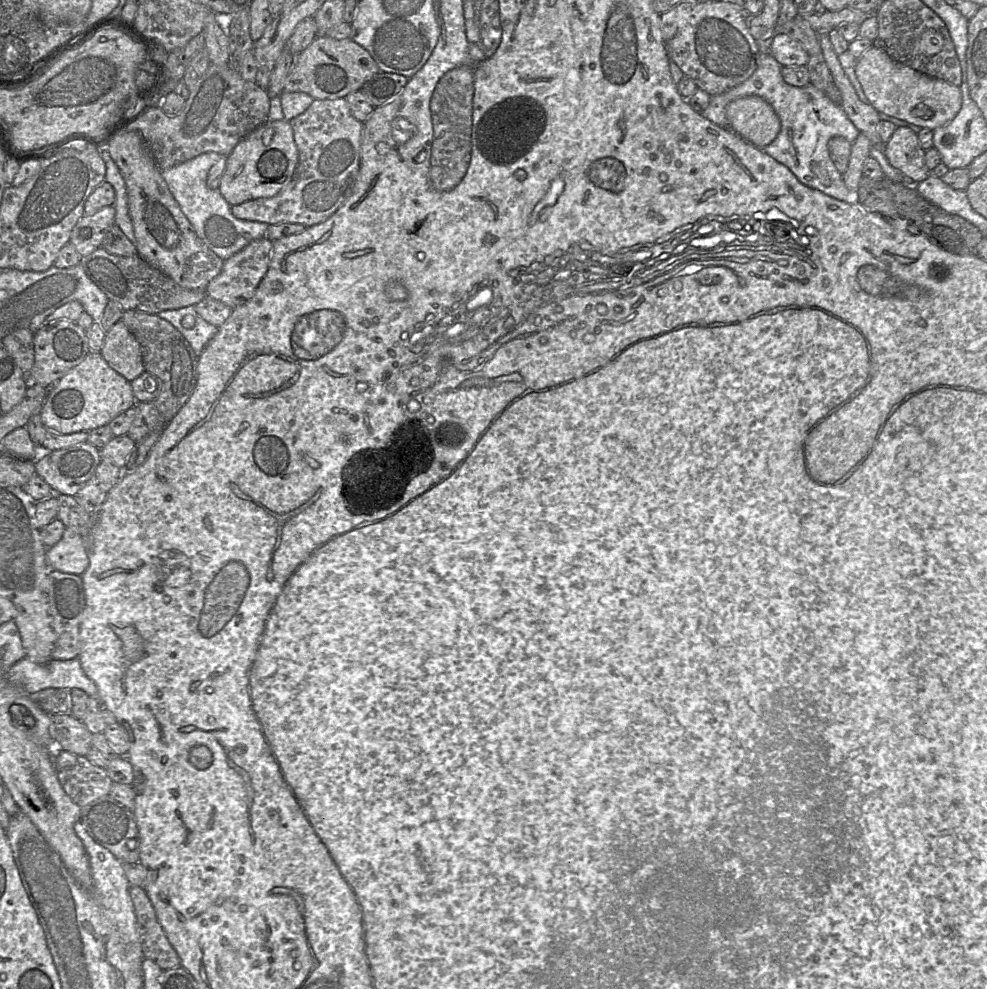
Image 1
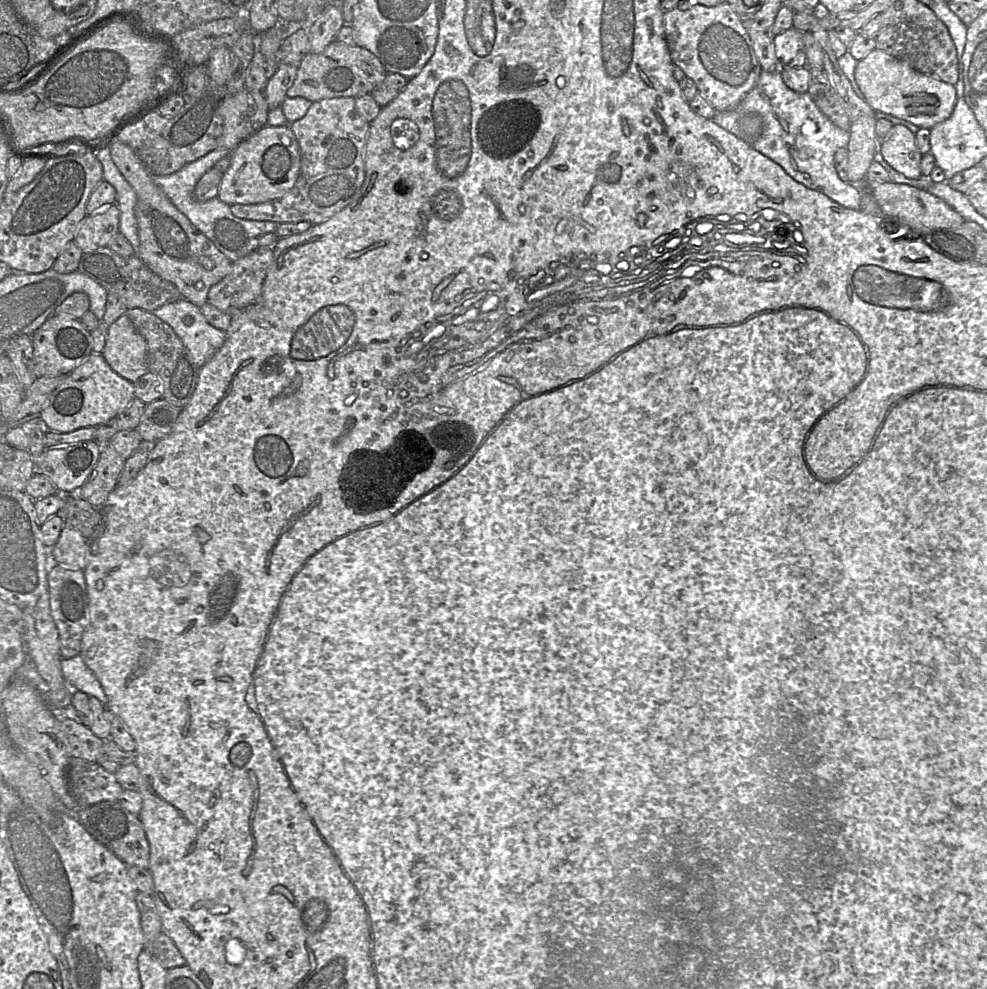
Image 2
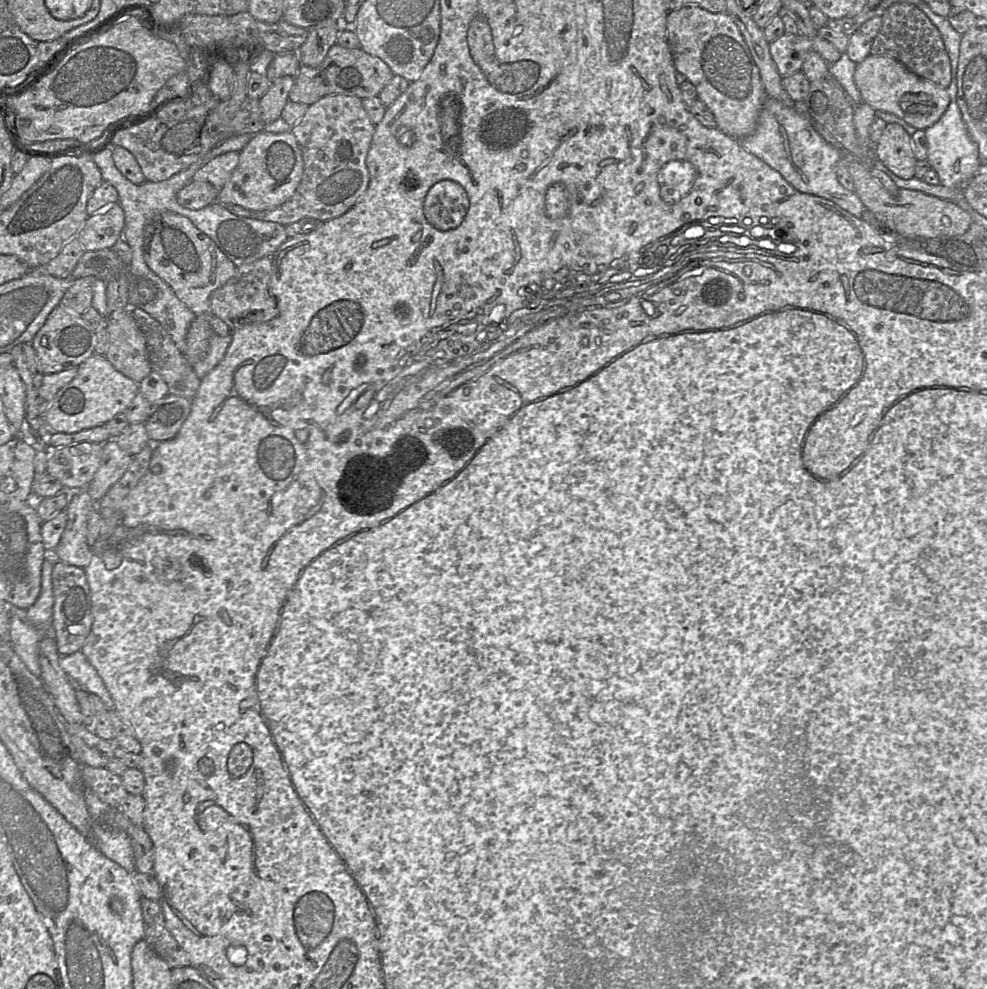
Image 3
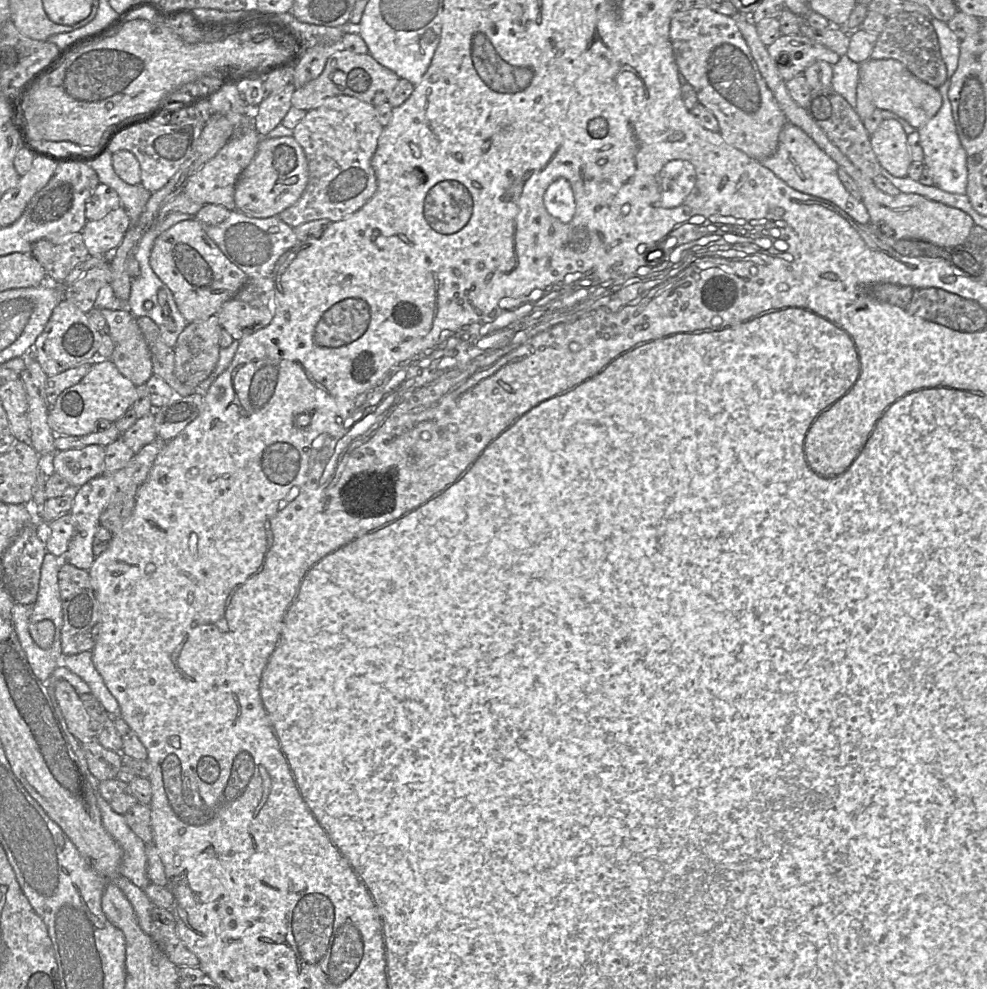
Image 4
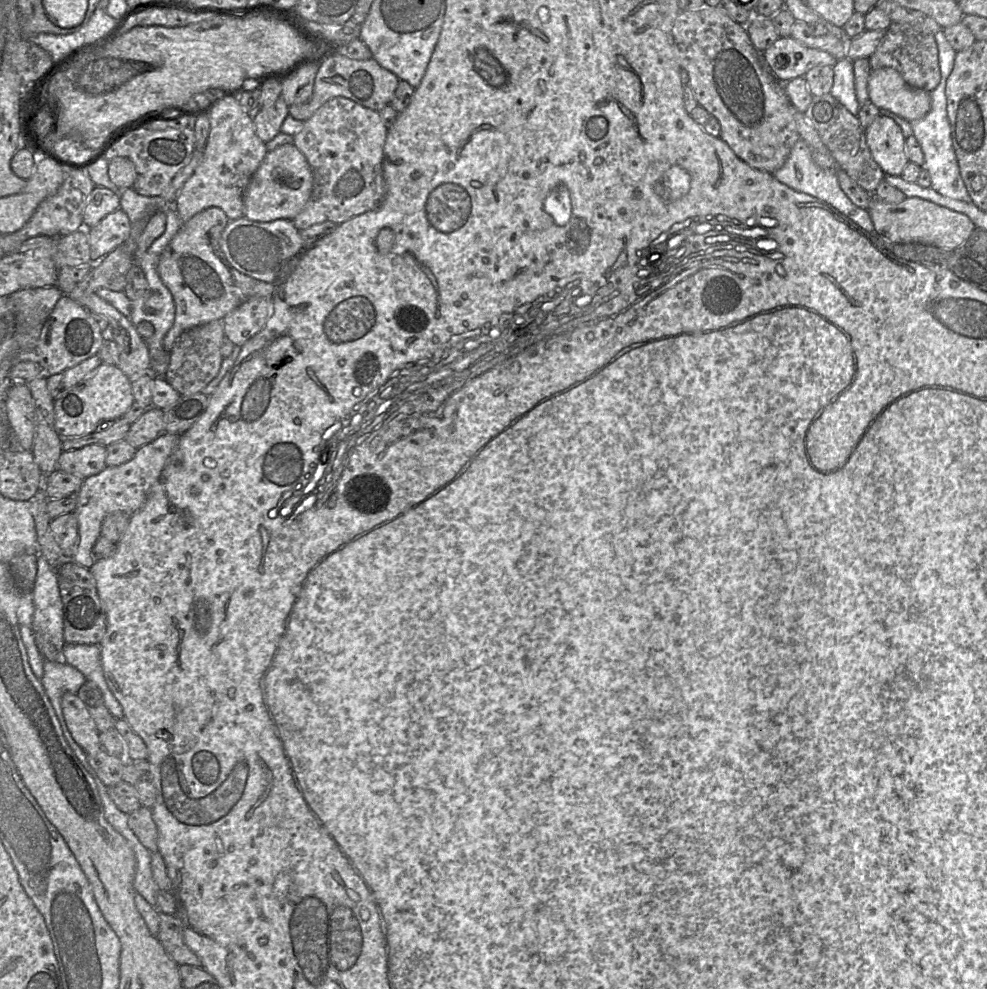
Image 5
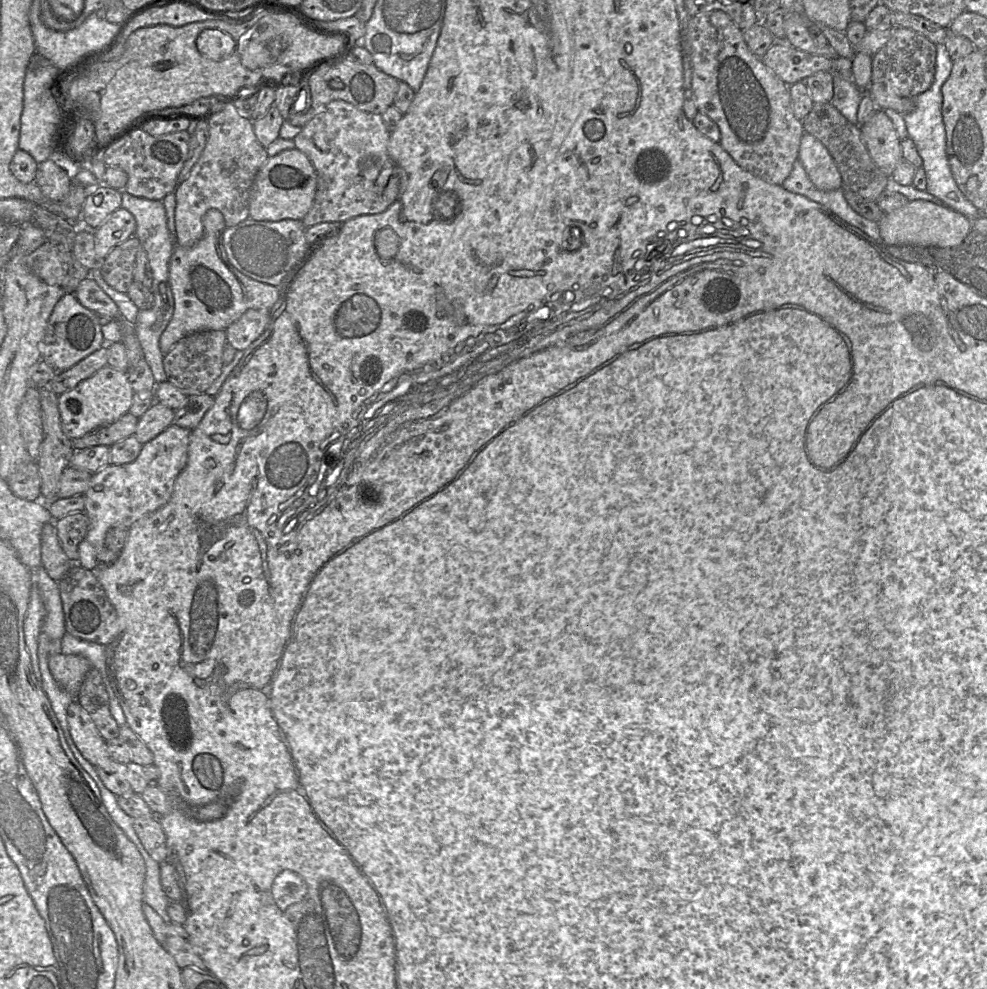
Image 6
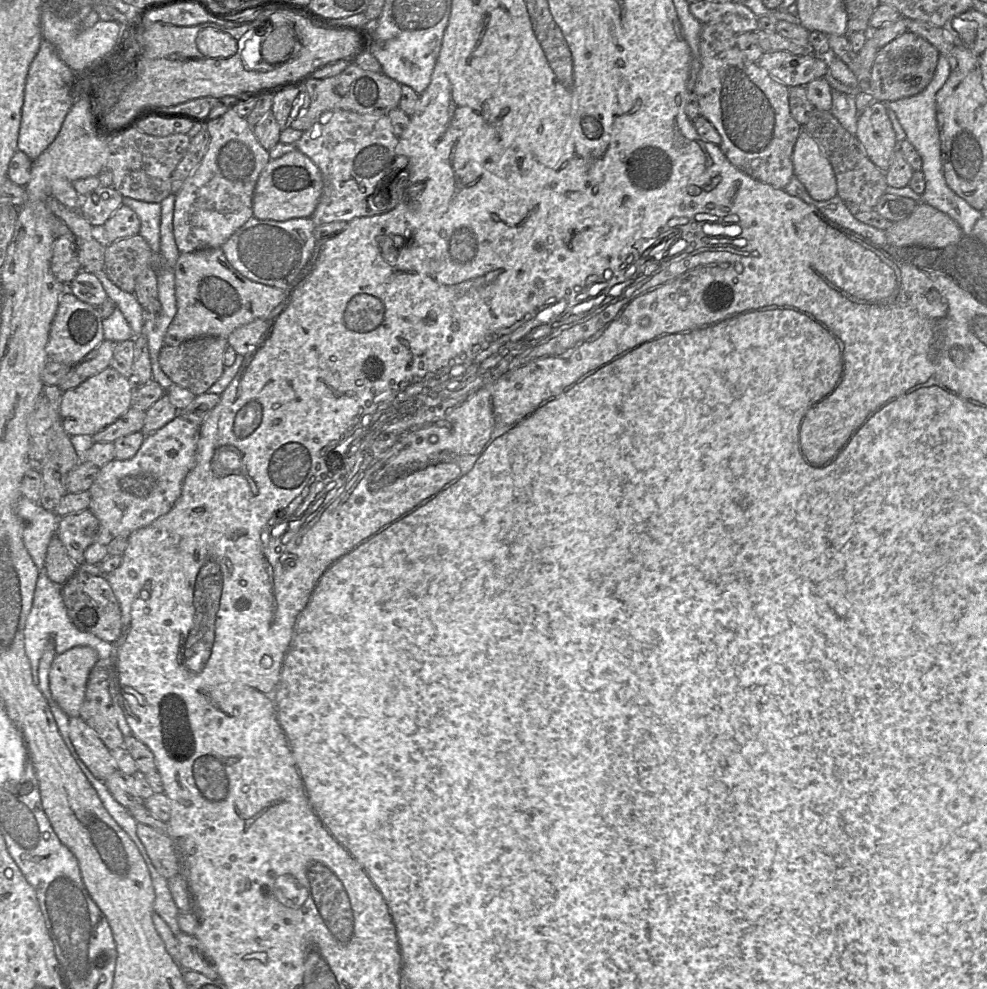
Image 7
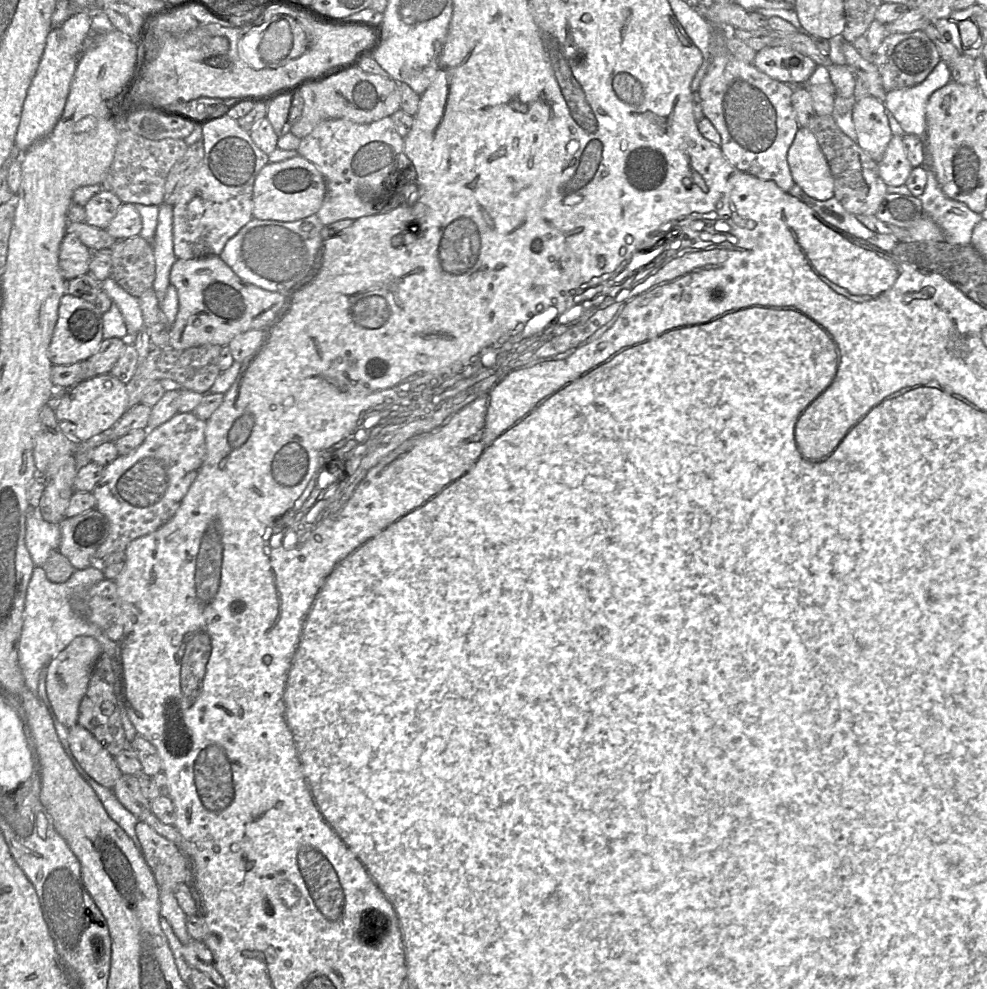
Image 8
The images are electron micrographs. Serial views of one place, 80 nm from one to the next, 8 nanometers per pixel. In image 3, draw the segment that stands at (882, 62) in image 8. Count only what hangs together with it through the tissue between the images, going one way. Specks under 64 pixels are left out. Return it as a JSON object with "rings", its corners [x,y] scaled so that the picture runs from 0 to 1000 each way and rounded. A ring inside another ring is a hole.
{"rings":[[[910,2],[894,15],[895,23],[884,39],[882,56],[902,57],[926,75],[959,89],[965,80],[964,65],[953,34],[929,6]]]}

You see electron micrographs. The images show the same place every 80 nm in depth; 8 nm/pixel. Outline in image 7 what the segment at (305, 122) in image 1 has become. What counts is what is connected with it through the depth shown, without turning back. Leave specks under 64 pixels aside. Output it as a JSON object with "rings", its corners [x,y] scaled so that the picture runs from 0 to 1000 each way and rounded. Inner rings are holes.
{"rings":[[[352,111],[328,114],[314,130],[307,133],[300,150],[323,170],[327,182],[326,196],[315,218],[319,230],[342,223],[354,225],[360,220],[388,216],[403,207],[403,179],[399,170],[403,143],[393,116],[366,116]]]}

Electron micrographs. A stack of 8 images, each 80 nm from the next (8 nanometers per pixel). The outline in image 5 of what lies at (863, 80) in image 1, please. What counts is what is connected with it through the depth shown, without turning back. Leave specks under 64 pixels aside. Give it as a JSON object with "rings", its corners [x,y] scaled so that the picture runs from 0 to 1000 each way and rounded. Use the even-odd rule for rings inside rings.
{"rings":[[[902,68],[886,70],[879,80],[880,101],[893,112],[902,112],[923,123],[935,119],[943,109],[942,93],[924,89],[918,85],[913,75]]]}

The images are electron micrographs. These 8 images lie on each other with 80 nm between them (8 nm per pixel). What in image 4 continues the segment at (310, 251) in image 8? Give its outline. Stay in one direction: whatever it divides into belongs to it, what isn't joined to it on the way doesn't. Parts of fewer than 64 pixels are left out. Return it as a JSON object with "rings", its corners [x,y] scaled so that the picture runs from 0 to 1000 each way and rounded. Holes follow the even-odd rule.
{"rings":[[[233,213],[233,217],[220,228],[206,228],[209,237],[224,254],[251,281],[276,280],[283,261],[302,245],[297,231],[282,218],[274,220],[256,220],[243,213]]]}

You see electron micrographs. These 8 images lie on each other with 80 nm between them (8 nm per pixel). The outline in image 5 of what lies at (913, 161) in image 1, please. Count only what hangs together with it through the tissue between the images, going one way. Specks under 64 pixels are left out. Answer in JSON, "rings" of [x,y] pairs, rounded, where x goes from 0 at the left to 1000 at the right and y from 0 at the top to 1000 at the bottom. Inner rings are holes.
{"rings":[[[892,115],[876,130],[876,140],[884,161],[897,177],[912,178],[921,161],[911,126],[904,119]]]}

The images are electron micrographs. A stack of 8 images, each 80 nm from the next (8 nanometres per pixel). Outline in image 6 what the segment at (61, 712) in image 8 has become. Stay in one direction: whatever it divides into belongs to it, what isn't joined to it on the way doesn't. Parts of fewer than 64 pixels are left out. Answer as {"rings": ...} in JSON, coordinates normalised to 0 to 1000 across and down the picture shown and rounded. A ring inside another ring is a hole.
{"rings":[[[54,661],[50,665],[50,675],[58,692],[78,709],[82,693],[93,675],[90,667],[81,662]]]}

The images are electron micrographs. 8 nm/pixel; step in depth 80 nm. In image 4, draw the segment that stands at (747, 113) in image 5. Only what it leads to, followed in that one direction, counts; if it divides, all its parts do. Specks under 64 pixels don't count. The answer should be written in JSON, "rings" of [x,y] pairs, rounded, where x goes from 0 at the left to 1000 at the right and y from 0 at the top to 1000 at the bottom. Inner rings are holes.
{"rings":[[[718,7],[715,8],[701,8],[693,11],[684,11],[679,22],[679,41],[682,48],[685,65],[687,67],[688,73],[693,76],[696,83],[700,85],[705,92],[707,103],[714,107],[718,112],[720,112],[728,125],[728,134],[732,140],[744,150],[752,153],[759,159],[771,163],[777,159],[784,156],[788,149],[789,138],[794,127],[797,125],[797,119],[789,107],[787,101],[785,100],[783,94],[777,87],[775,81],[773,80],[768,67],[761,55],[760,49],[757,46],[755,39],[753,38],[747,24],[742,17],[727,13]]]}

